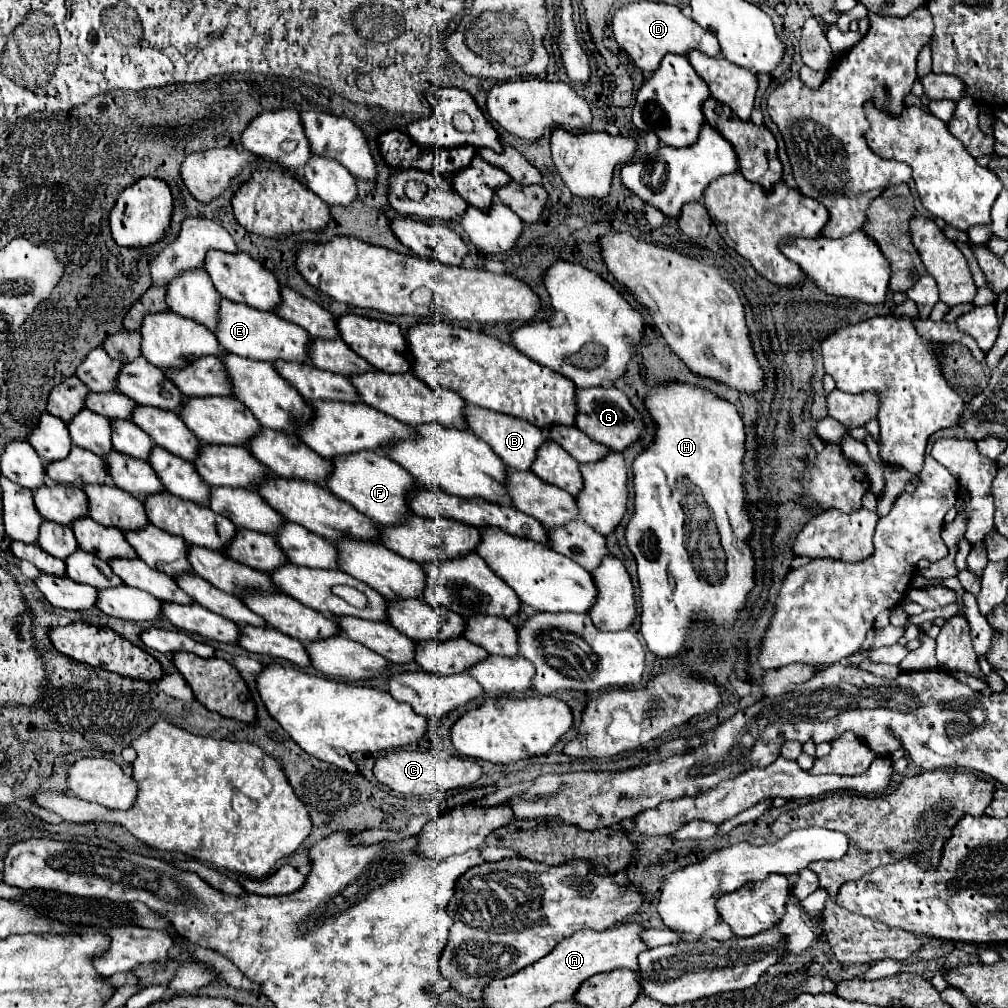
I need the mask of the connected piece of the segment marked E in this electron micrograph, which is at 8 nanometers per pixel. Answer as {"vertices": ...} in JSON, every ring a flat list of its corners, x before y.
{"vertices":[[221,298,219,302,219,322,217,322,215,336,223,350,243,358,269,360,269,362,275,362,275,360,307,362,309,334,303,328,279,318,275,312,255,310,251,306,243,306,227,298]]}

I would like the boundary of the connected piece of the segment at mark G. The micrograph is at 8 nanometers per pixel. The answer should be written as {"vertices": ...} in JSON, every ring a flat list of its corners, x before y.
{"vertices":[[587,388,587,390,577,390,577,416,575,416,575,426,585,432,591,440,615,450,623,452,629,444,637,442,639,436,643,434,643,422,635,408,631,406,629,398,617,390,617,388]]}

